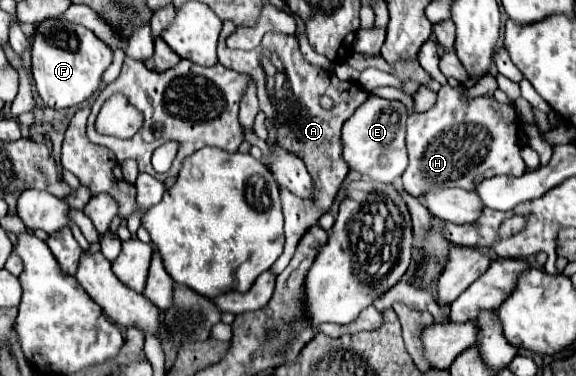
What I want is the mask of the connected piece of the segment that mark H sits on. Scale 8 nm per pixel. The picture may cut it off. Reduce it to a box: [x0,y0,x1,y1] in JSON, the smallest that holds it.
[402,84,526,198]

